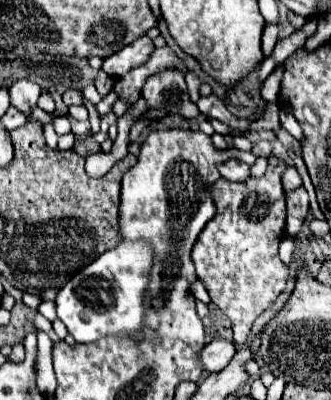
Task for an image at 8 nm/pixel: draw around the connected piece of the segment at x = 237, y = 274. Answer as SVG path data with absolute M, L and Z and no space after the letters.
M269 157L267 173L259 179L251 177L243 183L231 183L227 179L219 179L217 183L213 183L213 201L217 205L217 215L205 225L191 253L199 281L209 291L211 301L233 323L235 343L247 341L251 323L285 289L285 281L289 275L287 265L279 259L279 243L285 231L285 191L281 187L283 169L285 169L285 161L277 157Z

